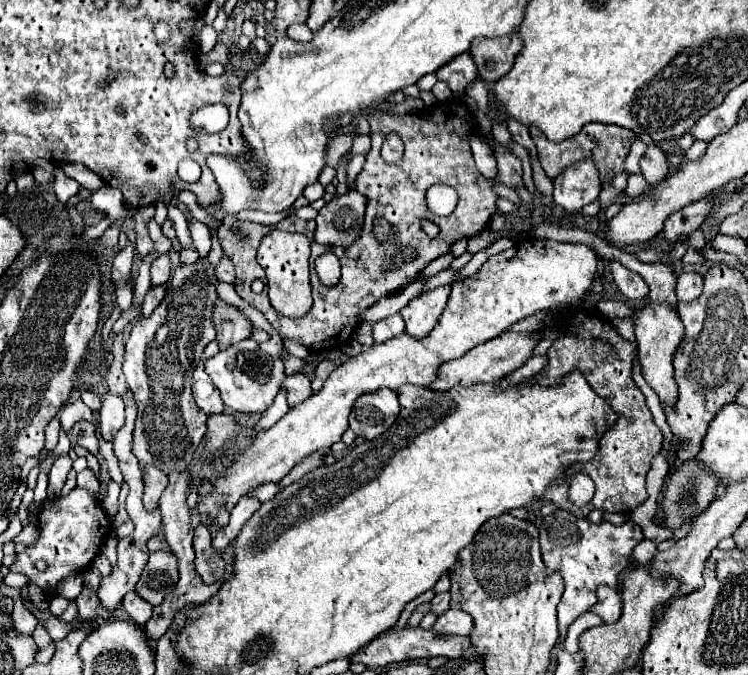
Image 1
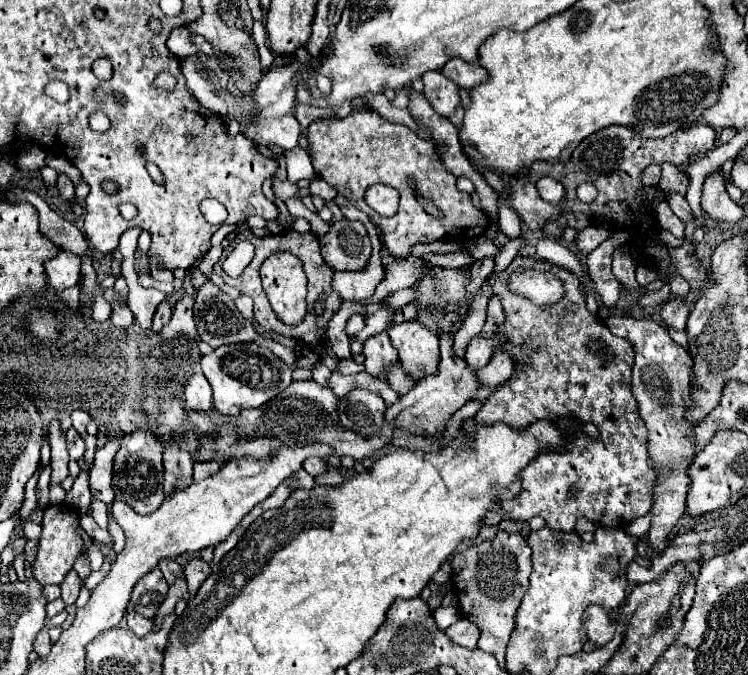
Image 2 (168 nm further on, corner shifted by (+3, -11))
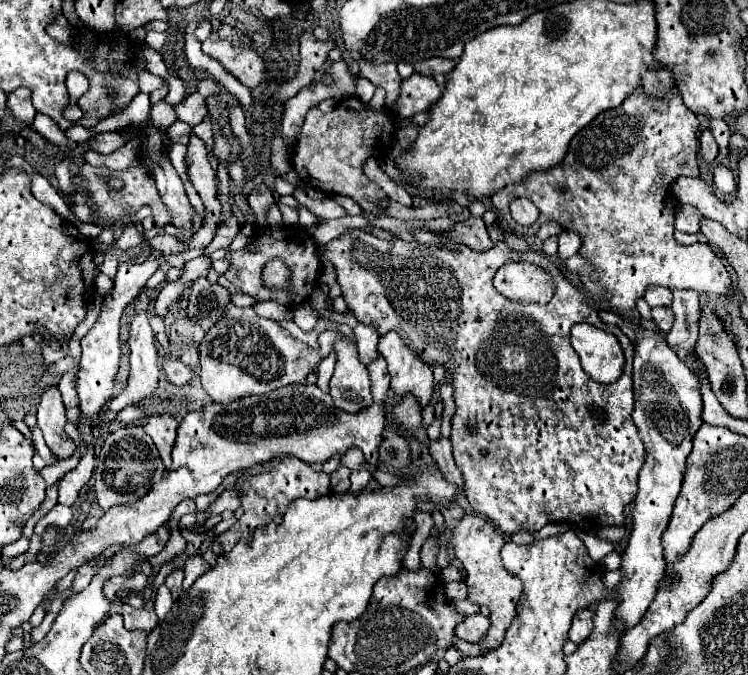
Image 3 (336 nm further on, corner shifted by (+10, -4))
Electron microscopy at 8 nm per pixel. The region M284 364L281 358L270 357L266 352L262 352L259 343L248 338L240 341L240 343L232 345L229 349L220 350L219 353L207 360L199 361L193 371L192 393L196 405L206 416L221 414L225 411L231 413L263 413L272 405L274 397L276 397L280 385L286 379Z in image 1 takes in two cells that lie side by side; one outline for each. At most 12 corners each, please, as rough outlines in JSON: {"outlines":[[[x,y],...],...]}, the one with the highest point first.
{"outlines":[[[248,338],[205,360],[226,411],[263,413],[286,379]],[[204,360],[194,368],[191,390],[206,416],[226,411]]]}

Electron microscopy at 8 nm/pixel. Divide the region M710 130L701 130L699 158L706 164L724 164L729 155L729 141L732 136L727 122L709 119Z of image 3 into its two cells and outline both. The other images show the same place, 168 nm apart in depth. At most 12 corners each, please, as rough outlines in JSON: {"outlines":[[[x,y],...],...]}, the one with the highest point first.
{"outlines":[[[709,119],[710,132],[719,145],[715,163],[729,155],[731,129],[725,121]],[[701,130],[699,158],[714,164],[719,145],[710,130]]]}

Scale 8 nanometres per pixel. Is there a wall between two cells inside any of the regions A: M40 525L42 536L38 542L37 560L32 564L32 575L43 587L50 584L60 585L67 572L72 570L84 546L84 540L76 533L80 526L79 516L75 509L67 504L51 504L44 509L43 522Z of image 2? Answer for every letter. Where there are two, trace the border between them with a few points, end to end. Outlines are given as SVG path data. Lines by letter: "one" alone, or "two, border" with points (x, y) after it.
A: one

